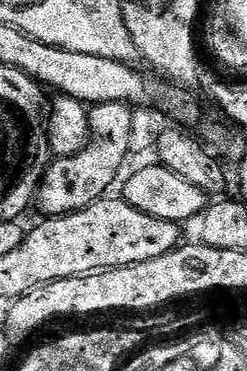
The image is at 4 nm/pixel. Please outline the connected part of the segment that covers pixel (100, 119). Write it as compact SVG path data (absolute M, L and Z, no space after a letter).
M96 104L89 109L90 113L90 138L76 154L57 157L56 174L71 172L74 178L74 206L78 212L90 204L103 199L106 192L114 184L118 171L122 168L126 156L130 152L130 136L136 124L134 120L135 109L125 104Z

